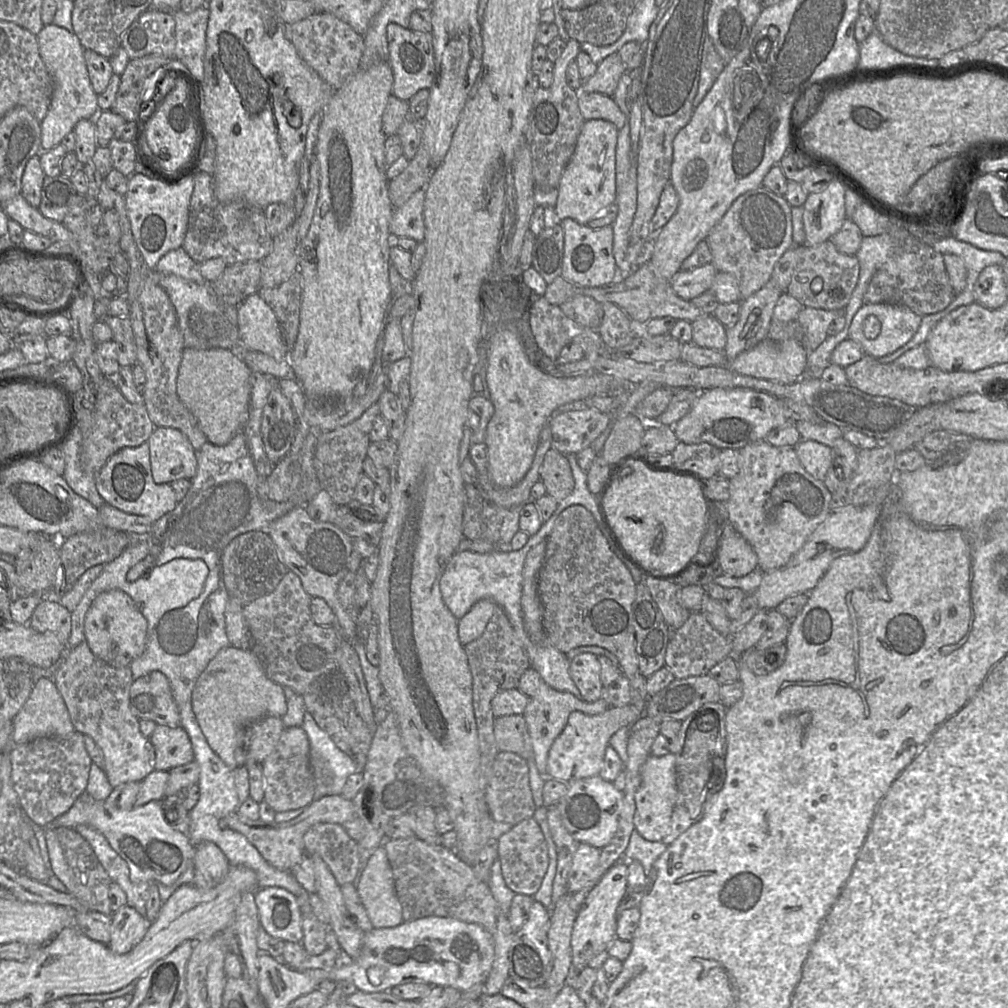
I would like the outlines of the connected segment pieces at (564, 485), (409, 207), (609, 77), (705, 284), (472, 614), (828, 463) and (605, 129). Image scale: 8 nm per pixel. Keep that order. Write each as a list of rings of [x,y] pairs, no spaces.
[[[550,449],[539,470],[540,481],[546,488],[547,495],[558,503],[567,498],[574,489],[574,477],[567,456],[555,449]]]
[[[425,189],[416,191],[401,207],[394,208],[390,222],[393,236],[412,238],[417,242],[425,239],[424,223]]]
[[[615,52],[597,64],[594,75],[583,81],[577,91],[587,93],[597,92],[612,96],[617,88],[620,77],[626,72],[628,71],[620,55],[618,52]]]
[[[712,262],[690,271],[679,271],[669,283],[673,291],[684,300],[691,300],[708,291],[719,272]]]
[[[490,599],[477,601],[471,609],[458,620],[458,635],[463,646],[479,638],[495,610],[499,607]]]
[[[801,440],[794,446],[794,450],[804,469],[823,481],[829,468],[833,466],[833,449],[813,440]]]
[[[603,119],[585,120],[573,155],[559,181],[555,205],[558,220],[570,218],[587,224],[598,210],[615,203],[617,141],[618,128],[613,123]]]

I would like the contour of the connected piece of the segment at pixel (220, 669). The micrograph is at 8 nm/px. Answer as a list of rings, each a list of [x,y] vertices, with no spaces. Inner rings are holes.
[[[229,645],[221,649],[199,676],[193,693],[192,707],[210,748],[231,769],[244,764],[243,741],[246,727],[267,716],[283,717],[287,711],[283,687],[271,681],[260,658],[253,651],[244,651]]]

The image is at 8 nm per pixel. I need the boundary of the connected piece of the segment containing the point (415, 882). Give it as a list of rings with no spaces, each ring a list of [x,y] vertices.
[[[417,837],[385,840],[382,846],[391,866],[404,922],[433,916],[455,918],[482,926],[491,935],[495,950],[492,969],[484,983],[483,994],[500,993],[509,977],[508,951],[515,931],[495,900],[489,885],[481,881],[472,867],[462,861],[454,850],[446,847],[432,845]]]

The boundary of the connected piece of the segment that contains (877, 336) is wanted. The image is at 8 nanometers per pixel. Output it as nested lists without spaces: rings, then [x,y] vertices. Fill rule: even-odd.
[[[864,304],[852,318],[848,339],[859,343],[866,356],[876,359],[889,355],[905,345],[917,332],[922,316],[900,304]]]

